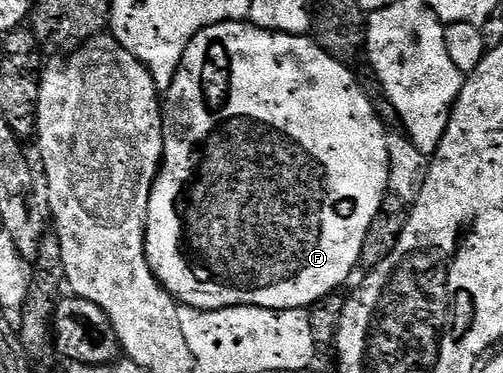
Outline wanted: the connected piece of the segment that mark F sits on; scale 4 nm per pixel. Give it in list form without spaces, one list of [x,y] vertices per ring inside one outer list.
[[[228,20],[222,24],[213,24],[210,28],[204,28],[194,36],[185,52],[184,59],[181,60],[181,69],[177,72],[173,83],[168,87],[169,100],[167,96],[167,147],[165,158],[161,166],[161,173],[157,176],[154,193],[151,196],[151,206],[149,207],[149,229],[145,232],[145,252],[149,256],[149,264],[152,265],[158,279],[168,292],[172,293],[174,300],[182,305],[190,304],[193,310],[203,312],[214,312],[220,308],[234,308],[240,304],[250,304],[260,308],[270,308],[271,310],[287,310],[288,308],[308,309],[309,304],[324,298],[328,292],[333,292],[356,268],[361,264],[361,253],[365,250],[365,244],[369,241],[369,233],[373,230],[373,223],[383,211],[383,205],[387,200],[387,193],[390,191],[389,184],[389,140],[390,133],[385,133],[385,124],[377,117],[377,112],[373,109],[373,104],[369,101],[367,93],[361,89],[359,81],[353,77],[354,69],[348,64],[336,60],[326,48],[322,48],[316,39],[308,35],[292,36],[286,32],[272,32],[266,28],[256,28],[253,24],[245,20]]]

